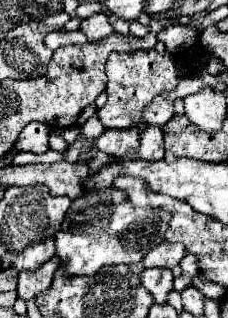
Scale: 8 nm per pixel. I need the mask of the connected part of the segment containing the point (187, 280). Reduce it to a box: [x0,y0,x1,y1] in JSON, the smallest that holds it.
[173,255,197,293]

